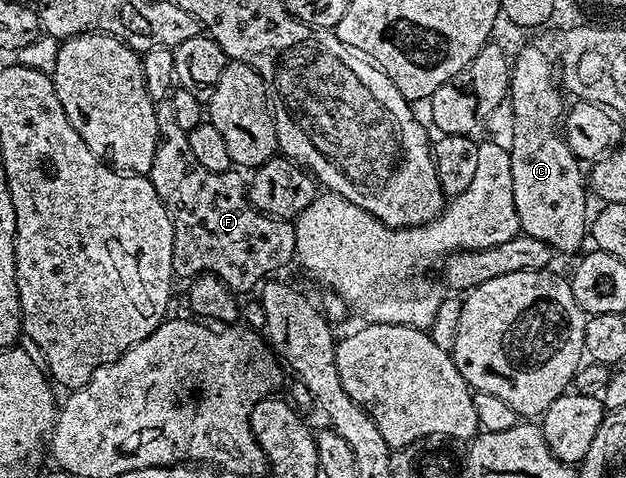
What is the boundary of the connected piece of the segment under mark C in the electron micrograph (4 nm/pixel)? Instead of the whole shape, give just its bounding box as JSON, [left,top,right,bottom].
[508,47,588,255]

